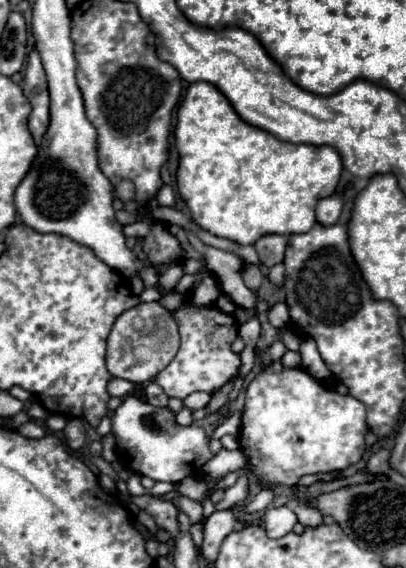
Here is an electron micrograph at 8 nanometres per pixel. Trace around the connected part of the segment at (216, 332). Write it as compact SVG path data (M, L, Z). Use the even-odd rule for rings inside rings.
M183 304L173 312L173 316L179 324L181 348L171 364L157 374L155 382L167 396L185 398L197 390L215 394L231 376L237 374L241 364L241 358L231 352L231 344L237 338L237 320L217 308L197 308L193 304Z

